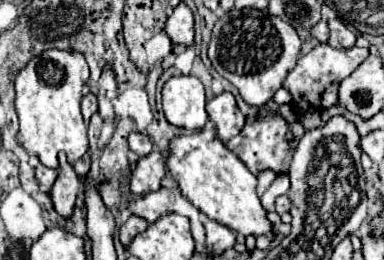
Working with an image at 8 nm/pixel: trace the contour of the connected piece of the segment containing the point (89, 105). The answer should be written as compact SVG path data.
M87 94L87 96L83 96L83 100L81 100L81 108L83 108L83 118L89 122L89 118L97 112L97 96L95 94Z

